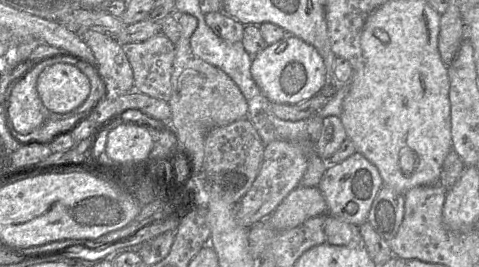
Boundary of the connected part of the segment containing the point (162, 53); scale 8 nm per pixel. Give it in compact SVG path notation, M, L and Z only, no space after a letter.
M161 33L143 42L125 43L122 45L122 49L132 68L134 89L168 102L172 91L171 74L175 55L174 43Z

